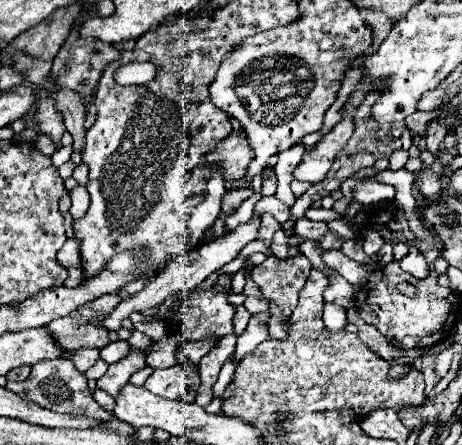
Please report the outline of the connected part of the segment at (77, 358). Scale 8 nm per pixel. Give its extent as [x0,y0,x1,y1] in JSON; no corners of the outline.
[69,348,99,374]

